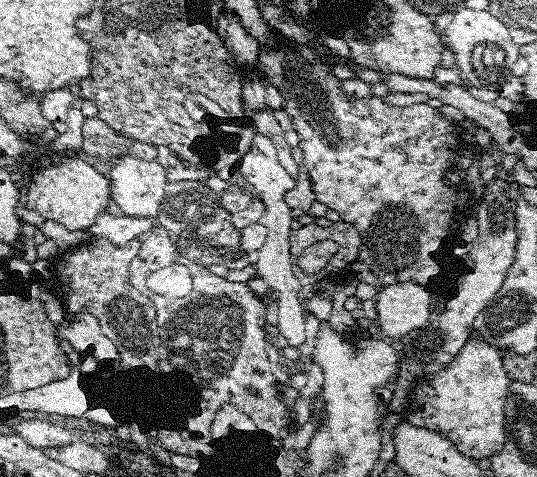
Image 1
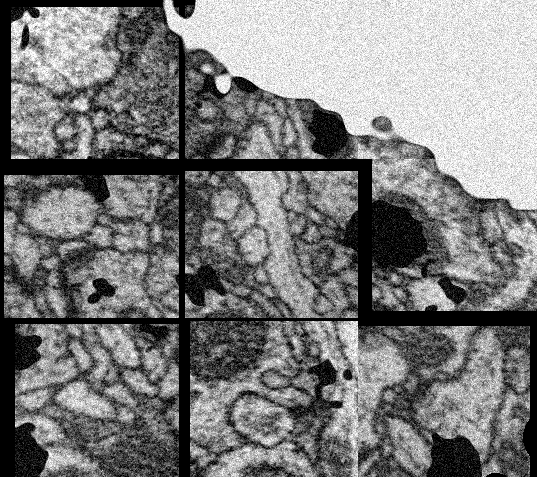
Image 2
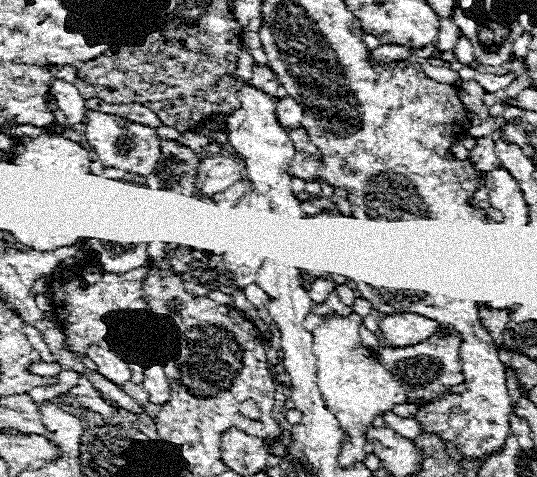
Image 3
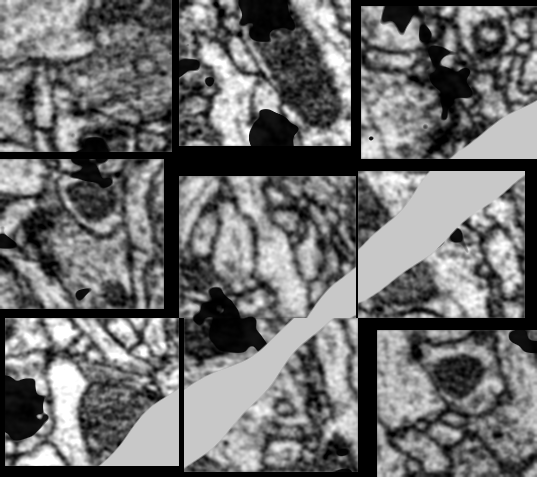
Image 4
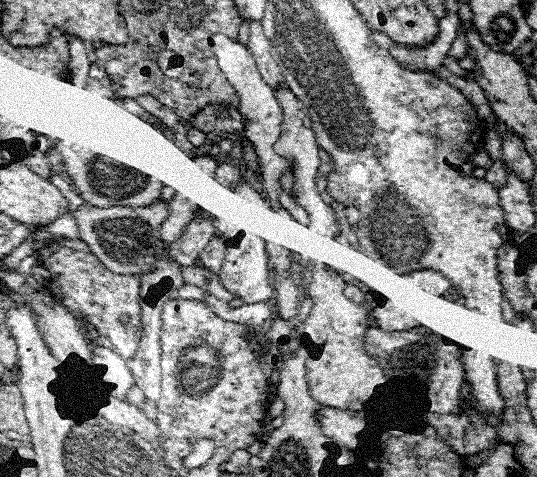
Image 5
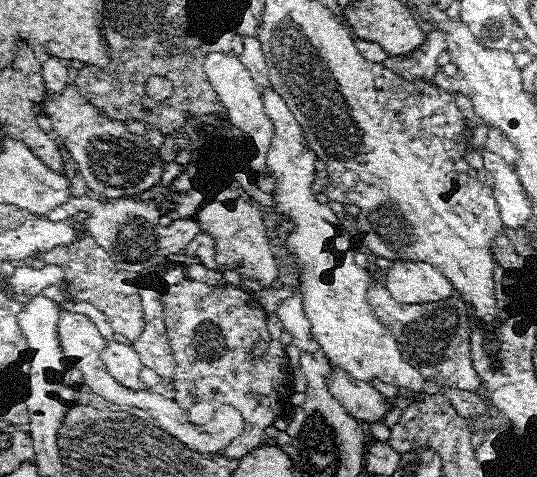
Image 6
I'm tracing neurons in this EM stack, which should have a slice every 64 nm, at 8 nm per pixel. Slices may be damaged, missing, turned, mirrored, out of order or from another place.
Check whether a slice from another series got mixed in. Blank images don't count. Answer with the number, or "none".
none

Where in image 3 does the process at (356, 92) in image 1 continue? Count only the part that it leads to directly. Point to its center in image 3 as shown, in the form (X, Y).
(385, 53)

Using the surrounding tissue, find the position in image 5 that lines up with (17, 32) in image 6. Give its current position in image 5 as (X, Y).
(44, 8)

